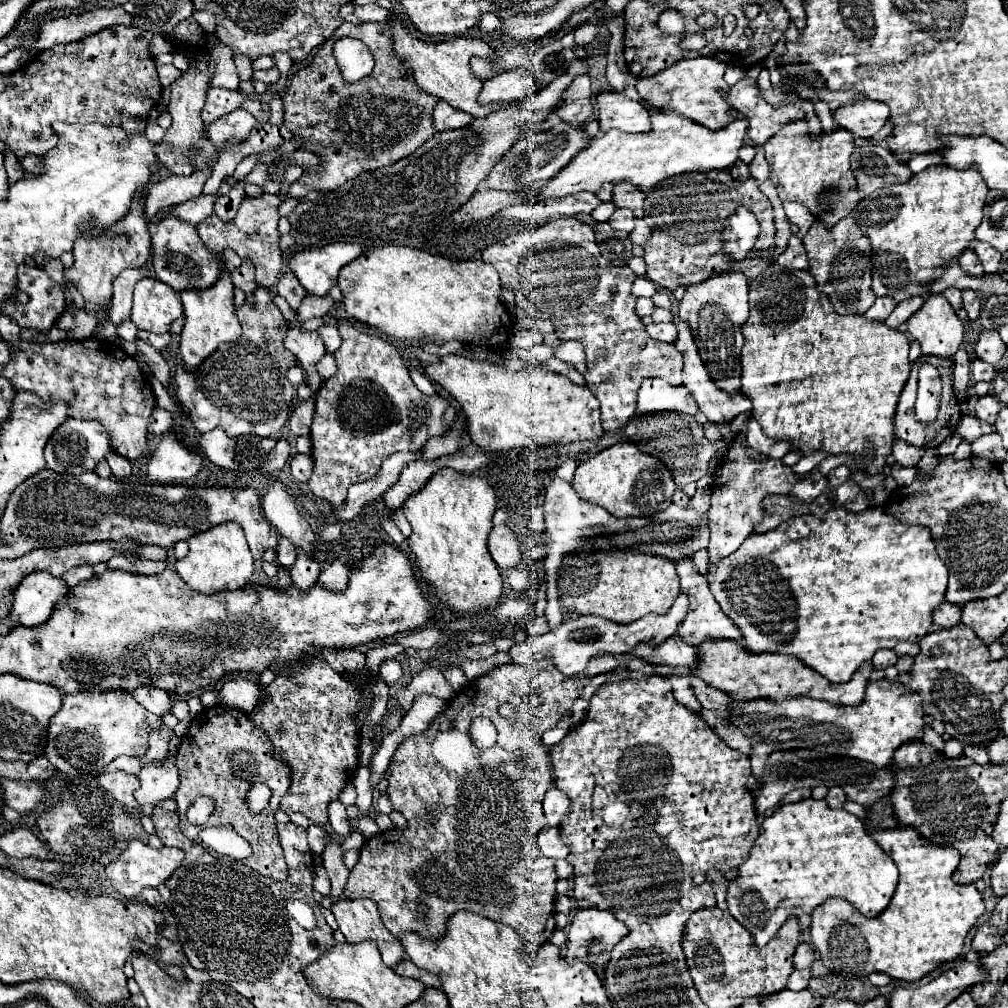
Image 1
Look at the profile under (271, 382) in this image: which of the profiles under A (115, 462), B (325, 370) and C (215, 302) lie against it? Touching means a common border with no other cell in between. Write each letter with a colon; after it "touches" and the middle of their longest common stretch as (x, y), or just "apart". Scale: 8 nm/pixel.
A: apart
B: apart
C: touches (218, 346)

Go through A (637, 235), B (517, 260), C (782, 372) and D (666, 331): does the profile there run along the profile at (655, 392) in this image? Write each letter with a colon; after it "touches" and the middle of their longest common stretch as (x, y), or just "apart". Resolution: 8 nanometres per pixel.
A: apart
B: touches (638, 390)
C: apart
D: apart

